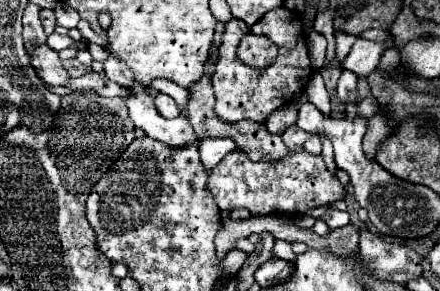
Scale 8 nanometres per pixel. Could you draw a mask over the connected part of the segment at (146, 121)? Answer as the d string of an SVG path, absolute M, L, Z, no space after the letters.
M135 83L135 87L129 89L129 93L131 93L131 97L125 99L125 103L129 107L129 115L135 123L135 127L143 129L151 139L157 139L175 149L197 143L197 135L195 135L191 123L183 117L163 119L157 113L153 99L147 95L147 91L141 83Z

